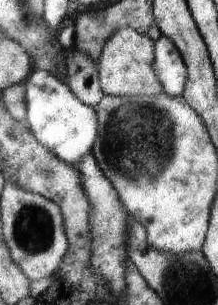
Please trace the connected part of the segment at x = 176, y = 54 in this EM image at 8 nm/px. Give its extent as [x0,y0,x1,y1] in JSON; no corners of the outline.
[156,35,189,97]

